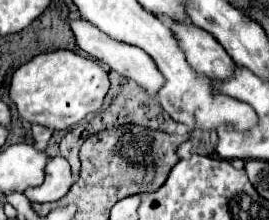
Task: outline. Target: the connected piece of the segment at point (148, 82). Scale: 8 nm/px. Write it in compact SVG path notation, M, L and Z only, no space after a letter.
M69 19L69 25L71 25L71 31L73 31L75 39L77 39L77 45L83 51L87 51L91 57L95 57L97 61L103 61L105 65L109 65L111 69L115 69L119 75L135 79L141 87L145 87L149 91L149 95L155 95L159 91L159 87L163 85L163 77L159 75L159 69L155 67L153 59L143 49L127 45L127 43L121 43L121 41L115 41L115 39L103 35L97 27L93 27L85 19Z

